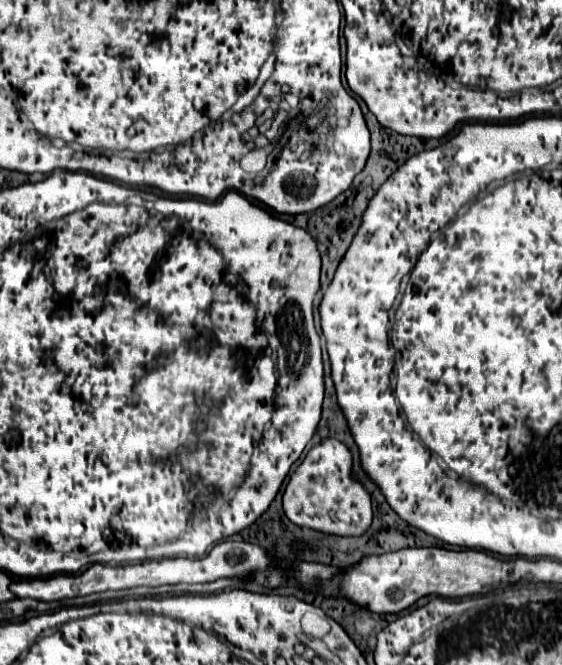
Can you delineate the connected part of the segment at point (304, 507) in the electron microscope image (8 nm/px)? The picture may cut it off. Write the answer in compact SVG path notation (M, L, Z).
M326 438L314 446L302 464L290 476L284 492L284 512L298 524L336 536L360 536L372 524L372 502L366 488L354 478L350 450L334 440Z

